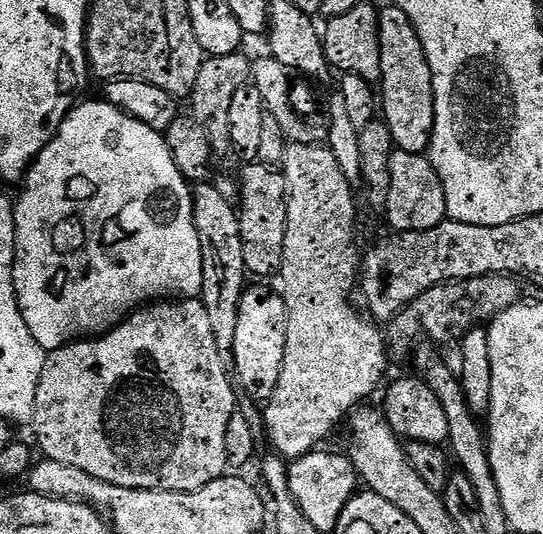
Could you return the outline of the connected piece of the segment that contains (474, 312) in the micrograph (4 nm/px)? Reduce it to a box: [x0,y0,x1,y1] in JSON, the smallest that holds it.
[384,274,523,359]

